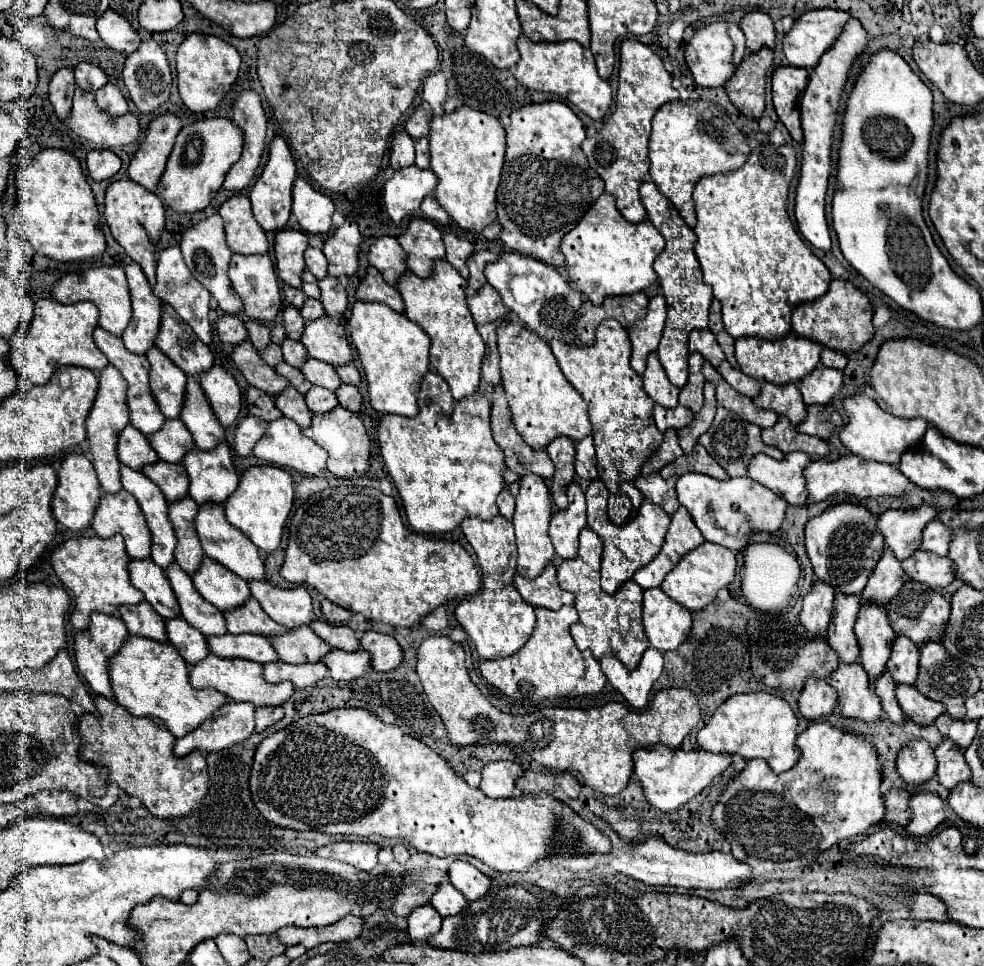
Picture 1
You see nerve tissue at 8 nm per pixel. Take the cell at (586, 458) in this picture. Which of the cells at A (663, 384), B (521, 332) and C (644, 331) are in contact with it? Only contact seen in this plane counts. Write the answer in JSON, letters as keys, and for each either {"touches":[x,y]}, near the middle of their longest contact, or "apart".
{"A":"apart","B":{"touches":[582,438]},"C":"apart"}

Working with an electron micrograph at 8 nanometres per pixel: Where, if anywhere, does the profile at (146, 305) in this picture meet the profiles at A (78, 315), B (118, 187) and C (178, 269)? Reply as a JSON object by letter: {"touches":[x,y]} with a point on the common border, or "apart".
{"A":"apart","B":{"touches":[143,273]},"C":{"touches":[155,295]}}

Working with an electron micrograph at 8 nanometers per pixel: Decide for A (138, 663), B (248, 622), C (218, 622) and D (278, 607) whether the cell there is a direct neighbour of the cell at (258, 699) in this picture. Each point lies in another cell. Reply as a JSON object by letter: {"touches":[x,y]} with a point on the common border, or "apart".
{"A":{"touches":[205,687]},"B":"apart","C":"apart","D":"apart"}

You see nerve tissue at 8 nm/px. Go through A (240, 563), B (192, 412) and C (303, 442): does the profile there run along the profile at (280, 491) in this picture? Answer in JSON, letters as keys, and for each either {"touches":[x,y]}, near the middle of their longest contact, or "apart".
{"A":{"touches":[238,529]},"B":"apart","C":{"touches":[279,467]}}

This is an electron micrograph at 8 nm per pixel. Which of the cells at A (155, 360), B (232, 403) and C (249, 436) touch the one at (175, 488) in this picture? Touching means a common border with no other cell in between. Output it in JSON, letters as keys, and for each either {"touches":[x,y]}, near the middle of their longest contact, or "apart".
{"A":"apart","B":"apart","C":"apart"}

